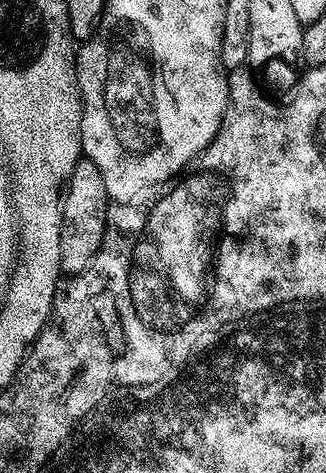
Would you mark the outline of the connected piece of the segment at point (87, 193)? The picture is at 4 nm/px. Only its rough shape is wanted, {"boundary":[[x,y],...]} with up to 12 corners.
{"boundary":[[82,160],[60,230],[63,274],[96,263],[111,208],[104,175]]}

